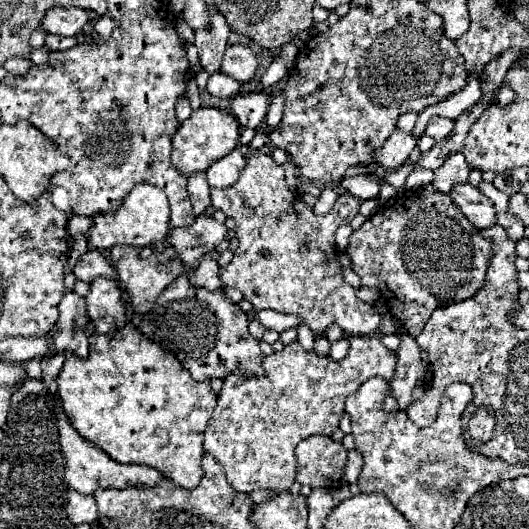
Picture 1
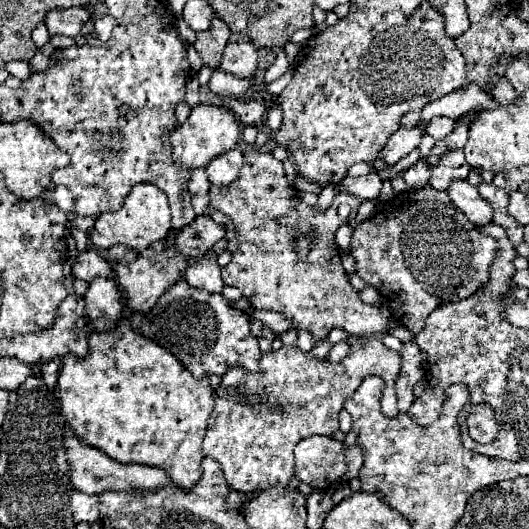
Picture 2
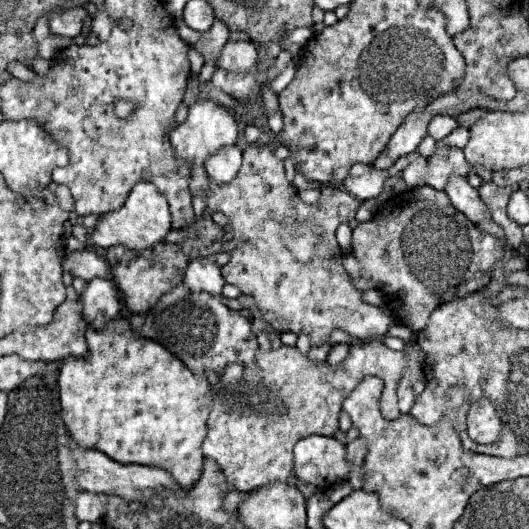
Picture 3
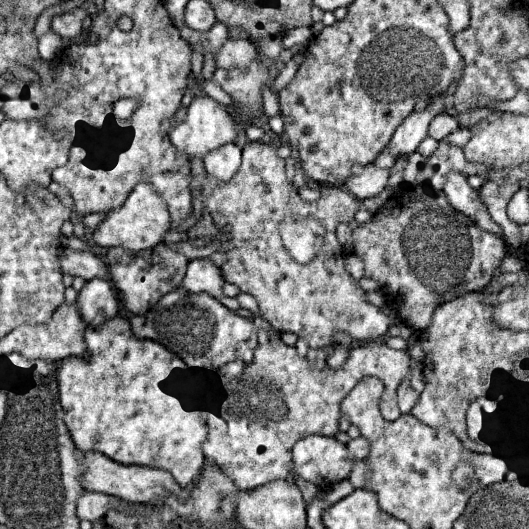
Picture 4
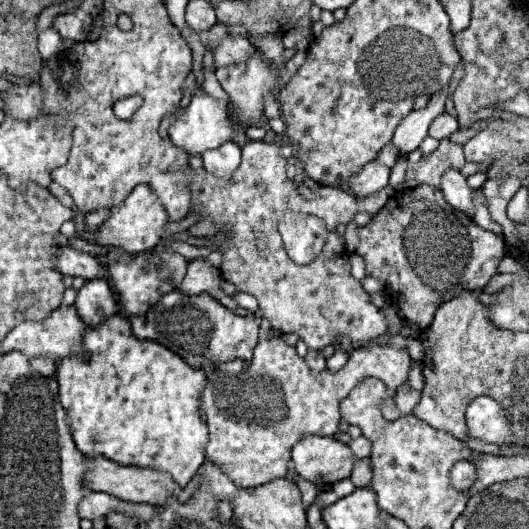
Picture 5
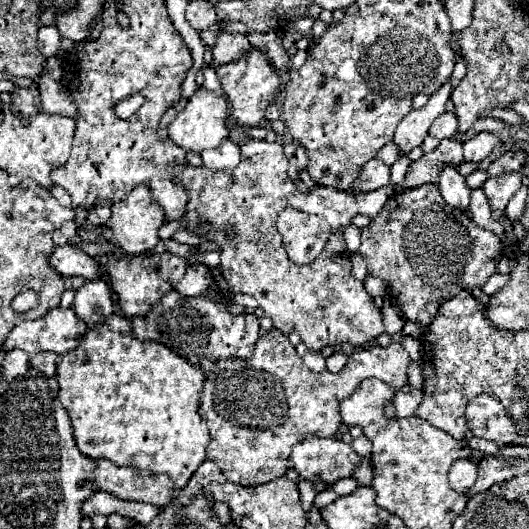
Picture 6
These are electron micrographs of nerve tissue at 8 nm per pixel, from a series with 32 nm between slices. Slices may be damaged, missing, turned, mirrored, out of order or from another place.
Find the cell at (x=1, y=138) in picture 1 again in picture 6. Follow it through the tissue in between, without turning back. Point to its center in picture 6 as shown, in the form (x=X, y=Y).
(x=28, y=147)

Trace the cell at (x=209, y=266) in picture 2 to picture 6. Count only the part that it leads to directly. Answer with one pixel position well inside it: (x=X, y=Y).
(x=197, y=279)

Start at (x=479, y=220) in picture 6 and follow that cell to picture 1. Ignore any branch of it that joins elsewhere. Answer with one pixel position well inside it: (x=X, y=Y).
(x=471, y=341)

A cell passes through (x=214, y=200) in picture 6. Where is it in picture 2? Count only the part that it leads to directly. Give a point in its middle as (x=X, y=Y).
(x=316, y=294)

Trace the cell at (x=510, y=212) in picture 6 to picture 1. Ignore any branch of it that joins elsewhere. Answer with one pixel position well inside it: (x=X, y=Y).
(x=519, y=206)

